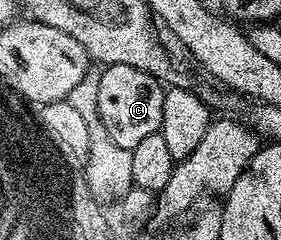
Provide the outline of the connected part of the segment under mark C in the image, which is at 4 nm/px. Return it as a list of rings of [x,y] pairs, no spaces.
[[[108,64],[98,73],[99,85],[97,86],[97,110],[101,126],[105,126],[105,134],[117,142],[117,146],[133,149],[149,134],[157,134],[161,126],[161,106],[163,105],[164,85],[155,76],[145,70],[137,70],[137,66],[121,66]]]

